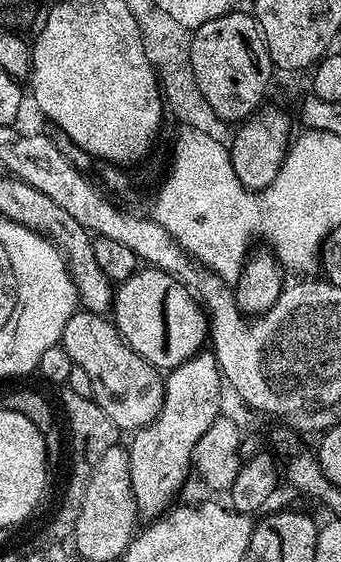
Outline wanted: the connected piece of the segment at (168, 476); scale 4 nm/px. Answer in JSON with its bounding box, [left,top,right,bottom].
[129,352,225,519]

